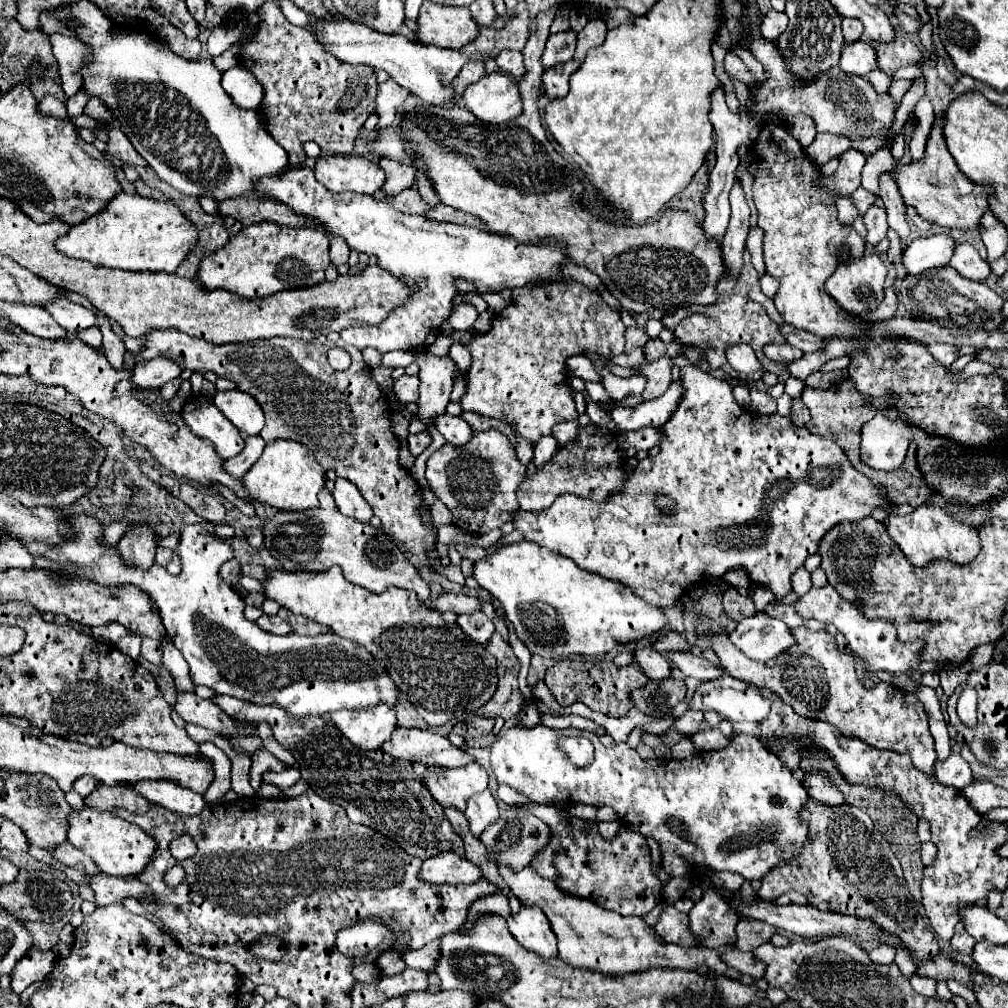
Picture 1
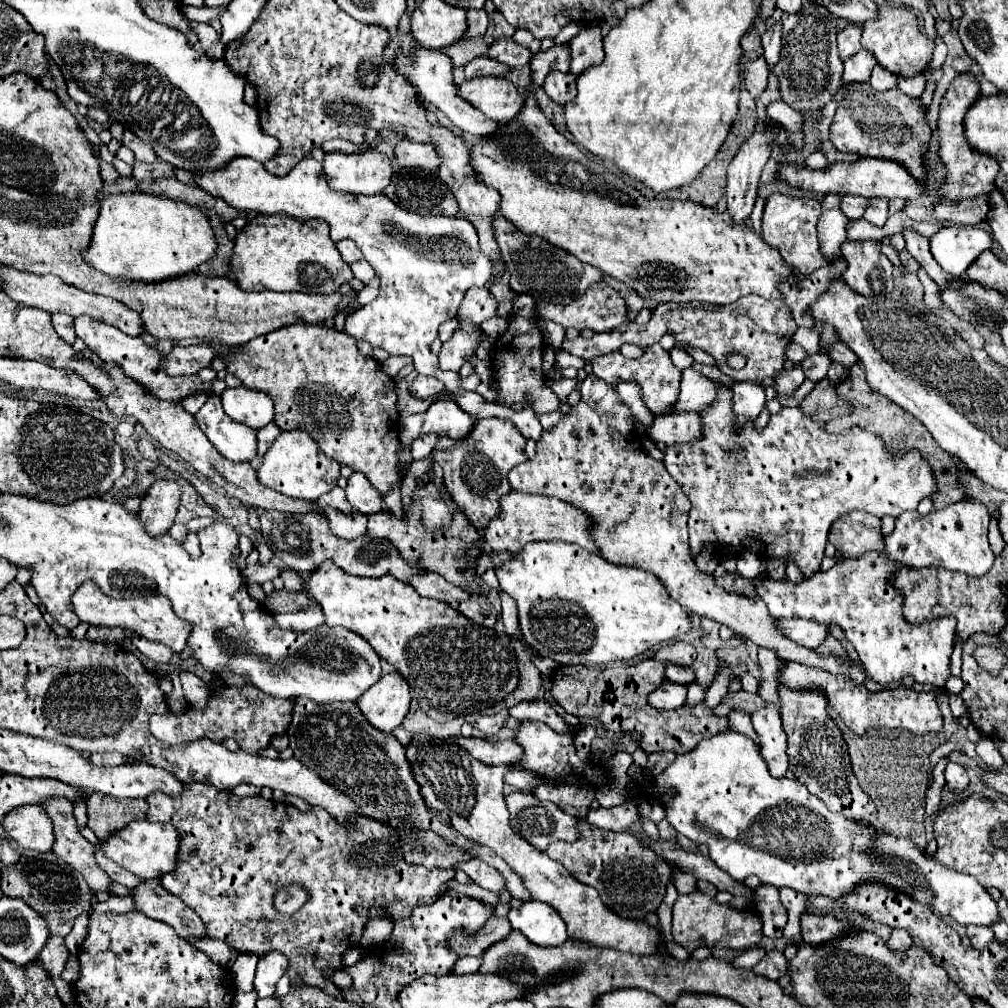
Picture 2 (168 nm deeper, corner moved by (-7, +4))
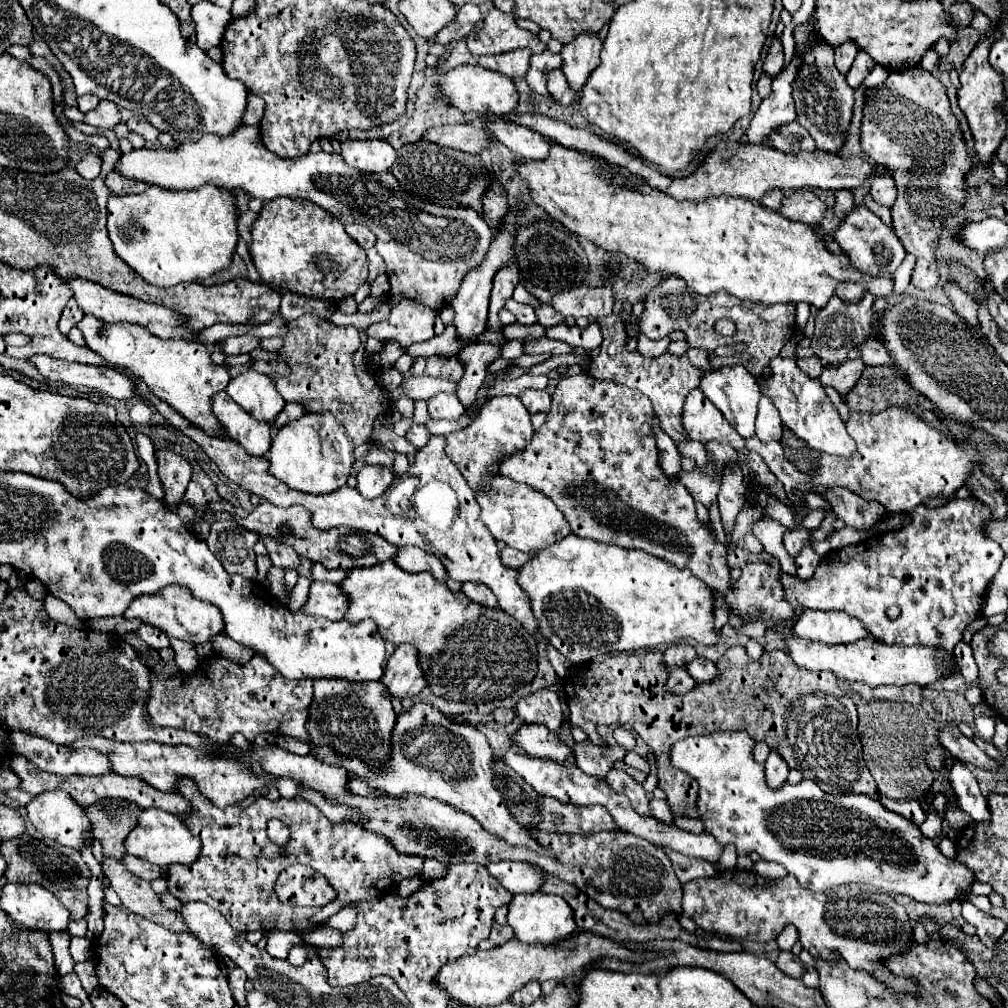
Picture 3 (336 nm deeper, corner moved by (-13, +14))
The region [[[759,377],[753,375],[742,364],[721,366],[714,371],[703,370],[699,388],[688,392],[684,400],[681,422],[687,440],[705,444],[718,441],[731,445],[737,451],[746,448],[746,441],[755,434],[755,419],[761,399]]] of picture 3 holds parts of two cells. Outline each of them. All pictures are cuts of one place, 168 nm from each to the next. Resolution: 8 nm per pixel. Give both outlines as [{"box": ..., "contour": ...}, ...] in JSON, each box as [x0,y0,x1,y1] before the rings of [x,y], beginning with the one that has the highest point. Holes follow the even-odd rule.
[{"box":[699,364,762,439],"contour":[[[742,364],[731,366],[718,365],[714,371],[703,370],[699,389],[721,411],[731,428],[735,428],[738,435],[743,439],[748,439],[755,434],[757,408],[762,396],[759,382],[759,377],[750,373]]]},{"box":[681,388,746,451],"contour":[[[699,388],[688,392],[684,400],[681,422],[687,440],[705,444],[718,441],[731,445],[737,451],[746,448],[746,441],[731,428],[721,411],[710,402]]]}]

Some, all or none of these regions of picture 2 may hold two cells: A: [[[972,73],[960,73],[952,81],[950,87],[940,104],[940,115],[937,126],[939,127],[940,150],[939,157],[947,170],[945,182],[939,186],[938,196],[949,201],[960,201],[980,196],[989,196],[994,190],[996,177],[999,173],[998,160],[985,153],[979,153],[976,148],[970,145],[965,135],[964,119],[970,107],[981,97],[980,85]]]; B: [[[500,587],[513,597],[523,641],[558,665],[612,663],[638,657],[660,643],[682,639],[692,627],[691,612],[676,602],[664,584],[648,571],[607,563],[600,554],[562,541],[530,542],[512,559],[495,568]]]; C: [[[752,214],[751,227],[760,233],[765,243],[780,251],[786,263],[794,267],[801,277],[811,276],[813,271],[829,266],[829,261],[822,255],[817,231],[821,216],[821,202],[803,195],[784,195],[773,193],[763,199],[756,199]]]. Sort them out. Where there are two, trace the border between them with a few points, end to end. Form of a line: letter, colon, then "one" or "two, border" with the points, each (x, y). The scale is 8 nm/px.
A: one
B: one
C: two, border (766, 198), (762, 215), (760, 232)

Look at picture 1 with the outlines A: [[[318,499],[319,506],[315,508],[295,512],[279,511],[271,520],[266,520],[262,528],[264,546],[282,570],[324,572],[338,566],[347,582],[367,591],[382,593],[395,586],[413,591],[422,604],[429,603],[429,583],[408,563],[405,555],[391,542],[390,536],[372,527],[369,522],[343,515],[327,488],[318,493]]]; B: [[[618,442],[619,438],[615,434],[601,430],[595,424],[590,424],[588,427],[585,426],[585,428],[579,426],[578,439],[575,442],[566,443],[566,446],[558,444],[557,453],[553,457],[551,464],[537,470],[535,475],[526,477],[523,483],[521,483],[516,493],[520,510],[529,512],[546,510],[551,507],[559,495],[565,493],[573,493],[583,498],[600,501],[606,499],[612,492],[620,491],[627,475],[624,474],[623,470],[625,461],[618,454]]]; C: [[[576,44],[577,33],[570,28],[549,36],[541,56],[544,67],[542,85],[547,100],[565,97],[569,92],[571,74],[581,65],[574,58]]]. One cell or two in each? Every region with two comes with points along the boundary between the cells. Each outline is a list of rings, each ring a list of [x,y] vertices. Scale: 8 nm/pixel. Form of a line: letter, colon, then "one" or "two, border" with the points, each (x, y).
A: one
B: one
C: two, border (574, 58), (559, 63), (544, 69)

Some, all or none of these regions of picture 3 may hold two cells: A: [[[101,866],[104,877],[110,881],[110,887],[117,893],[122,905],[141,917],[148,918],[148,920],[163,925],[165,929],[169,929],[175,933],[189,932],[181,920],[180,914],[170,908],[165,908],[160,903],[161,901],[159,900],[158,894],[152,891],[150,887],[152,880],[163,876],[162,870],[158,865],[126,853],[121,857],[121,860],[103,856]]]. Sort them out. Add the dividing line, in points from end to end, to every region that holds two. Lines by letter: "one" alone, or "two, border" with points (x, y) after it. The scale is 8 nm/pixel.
A: two, border (121, 860), (120, 862), (126, 869), (149, 882)

